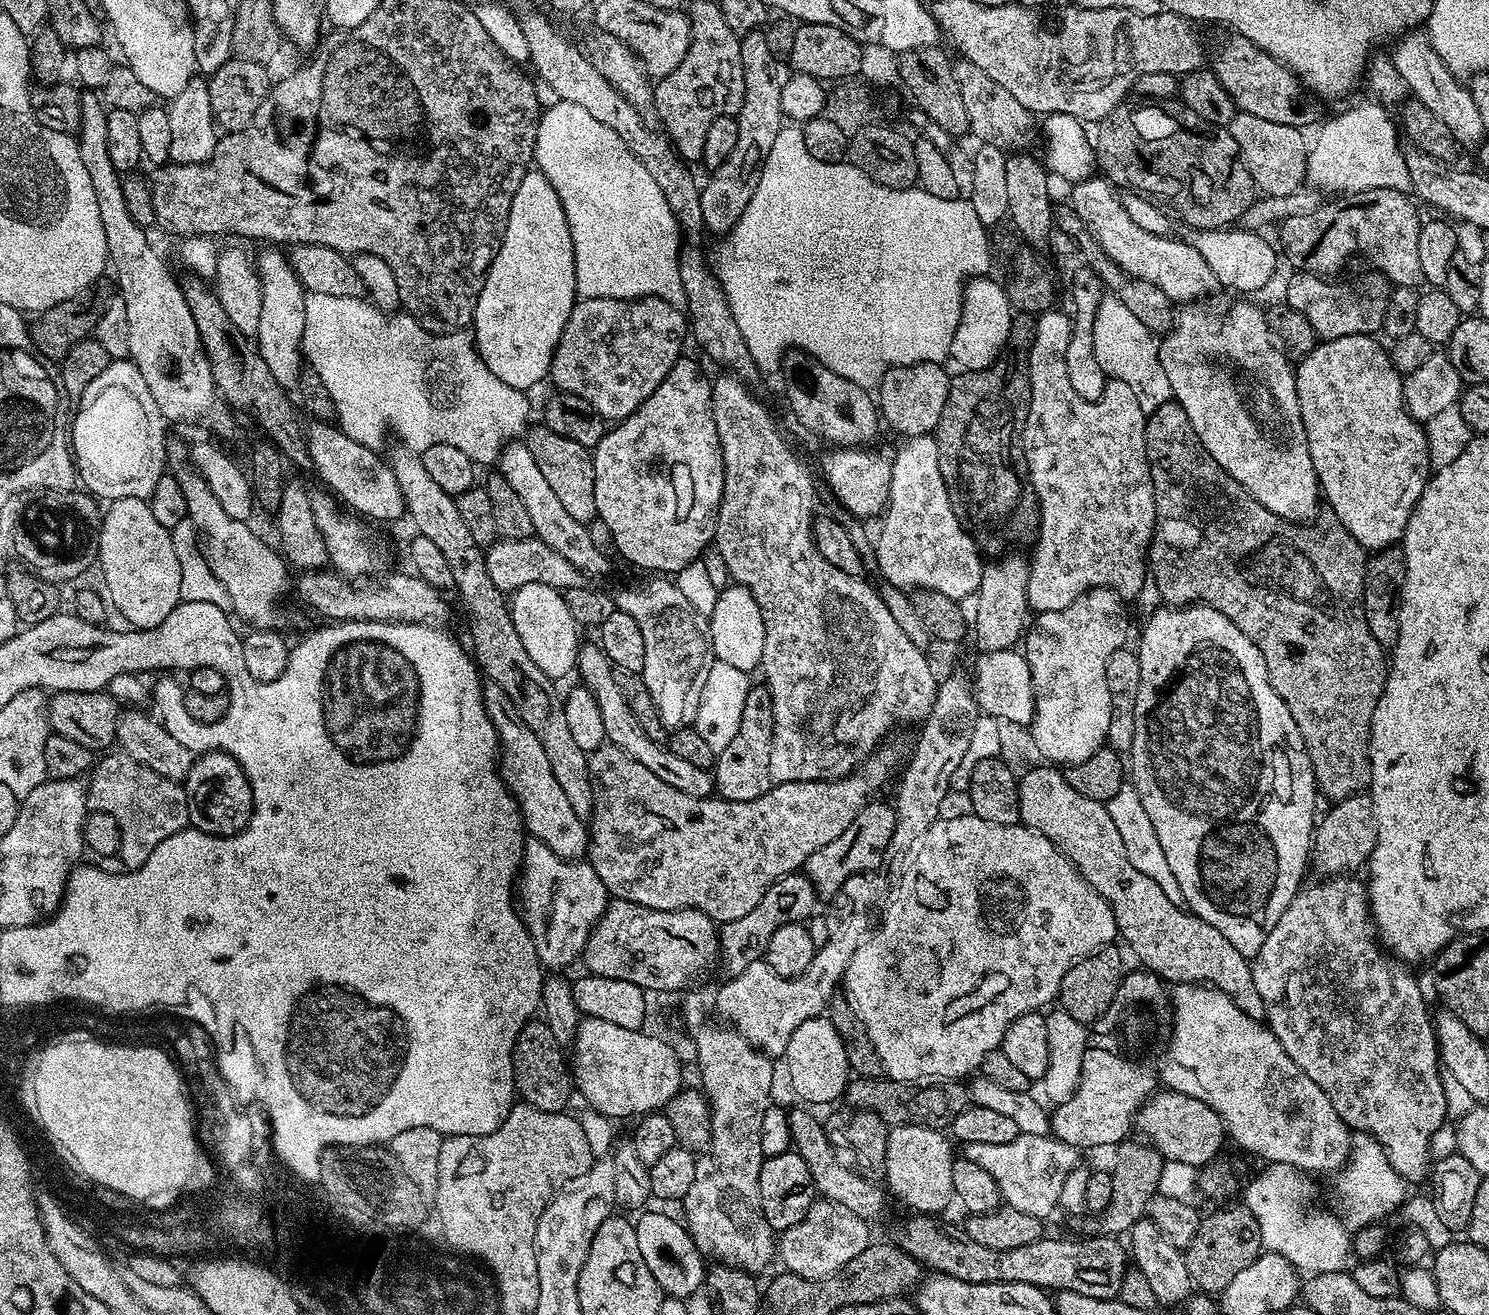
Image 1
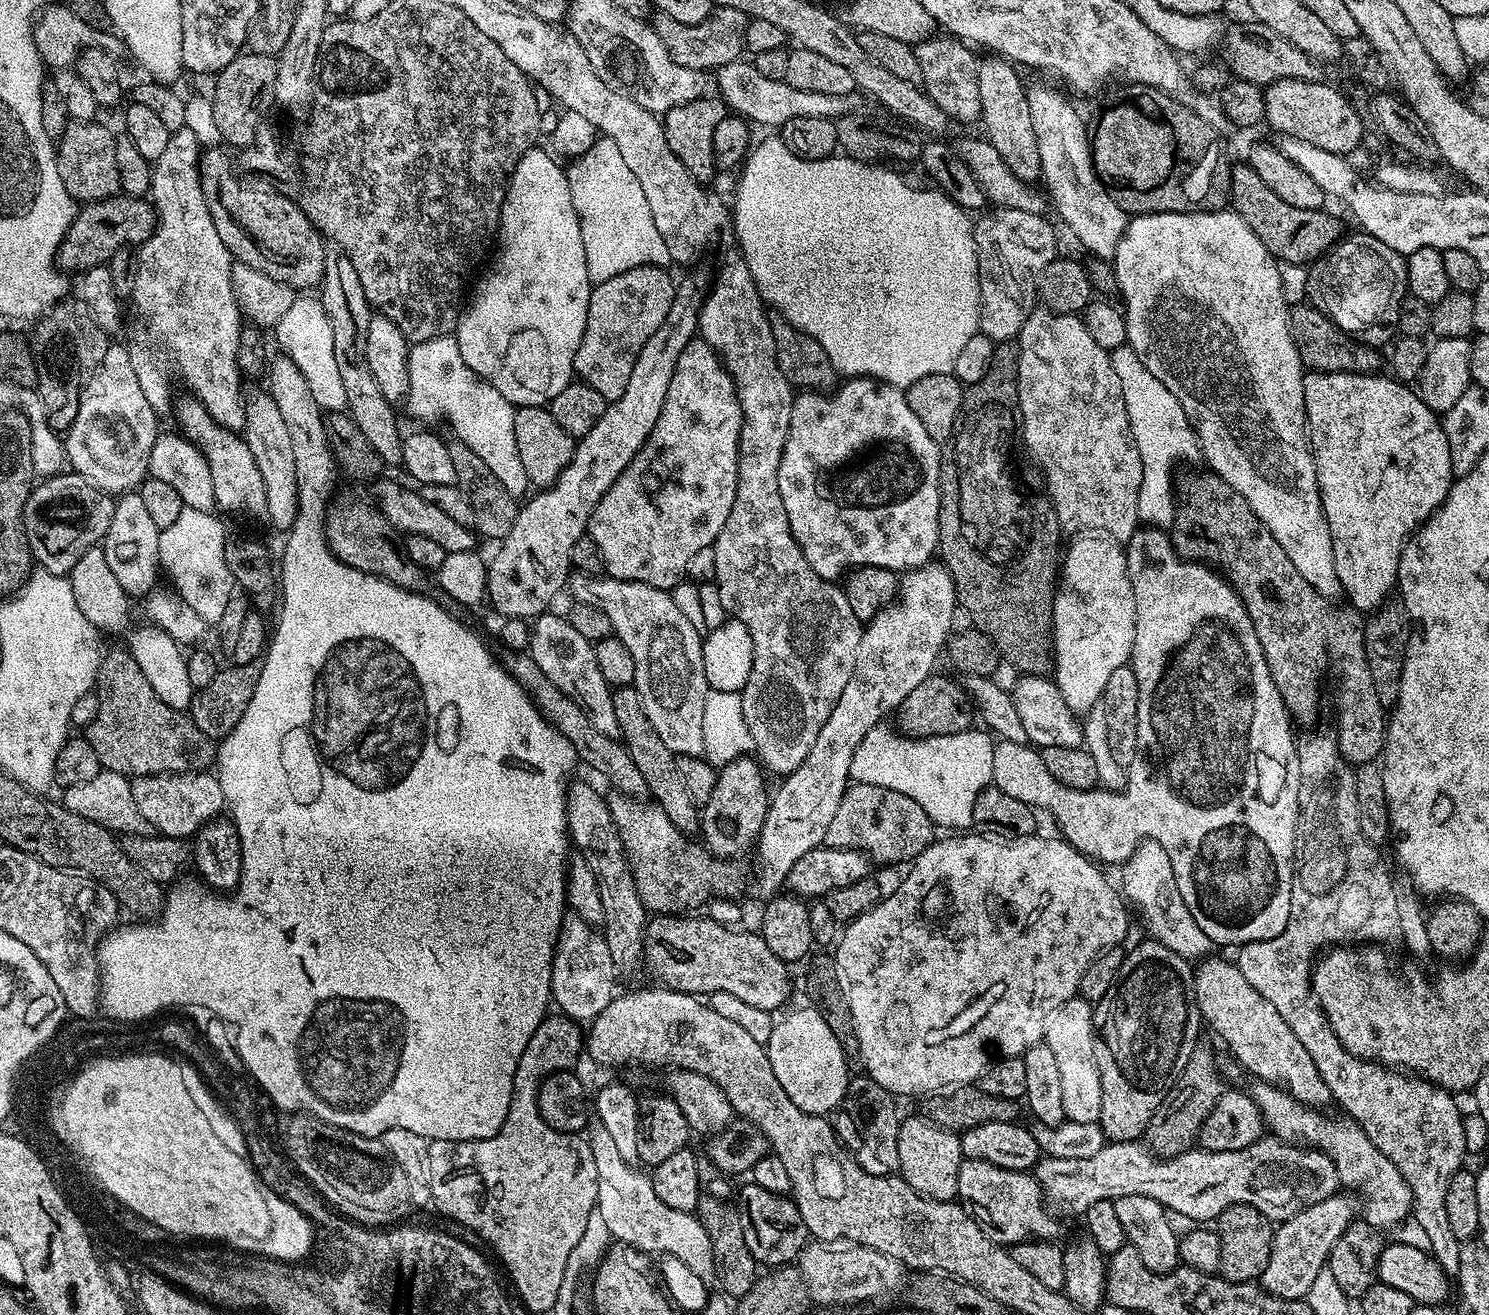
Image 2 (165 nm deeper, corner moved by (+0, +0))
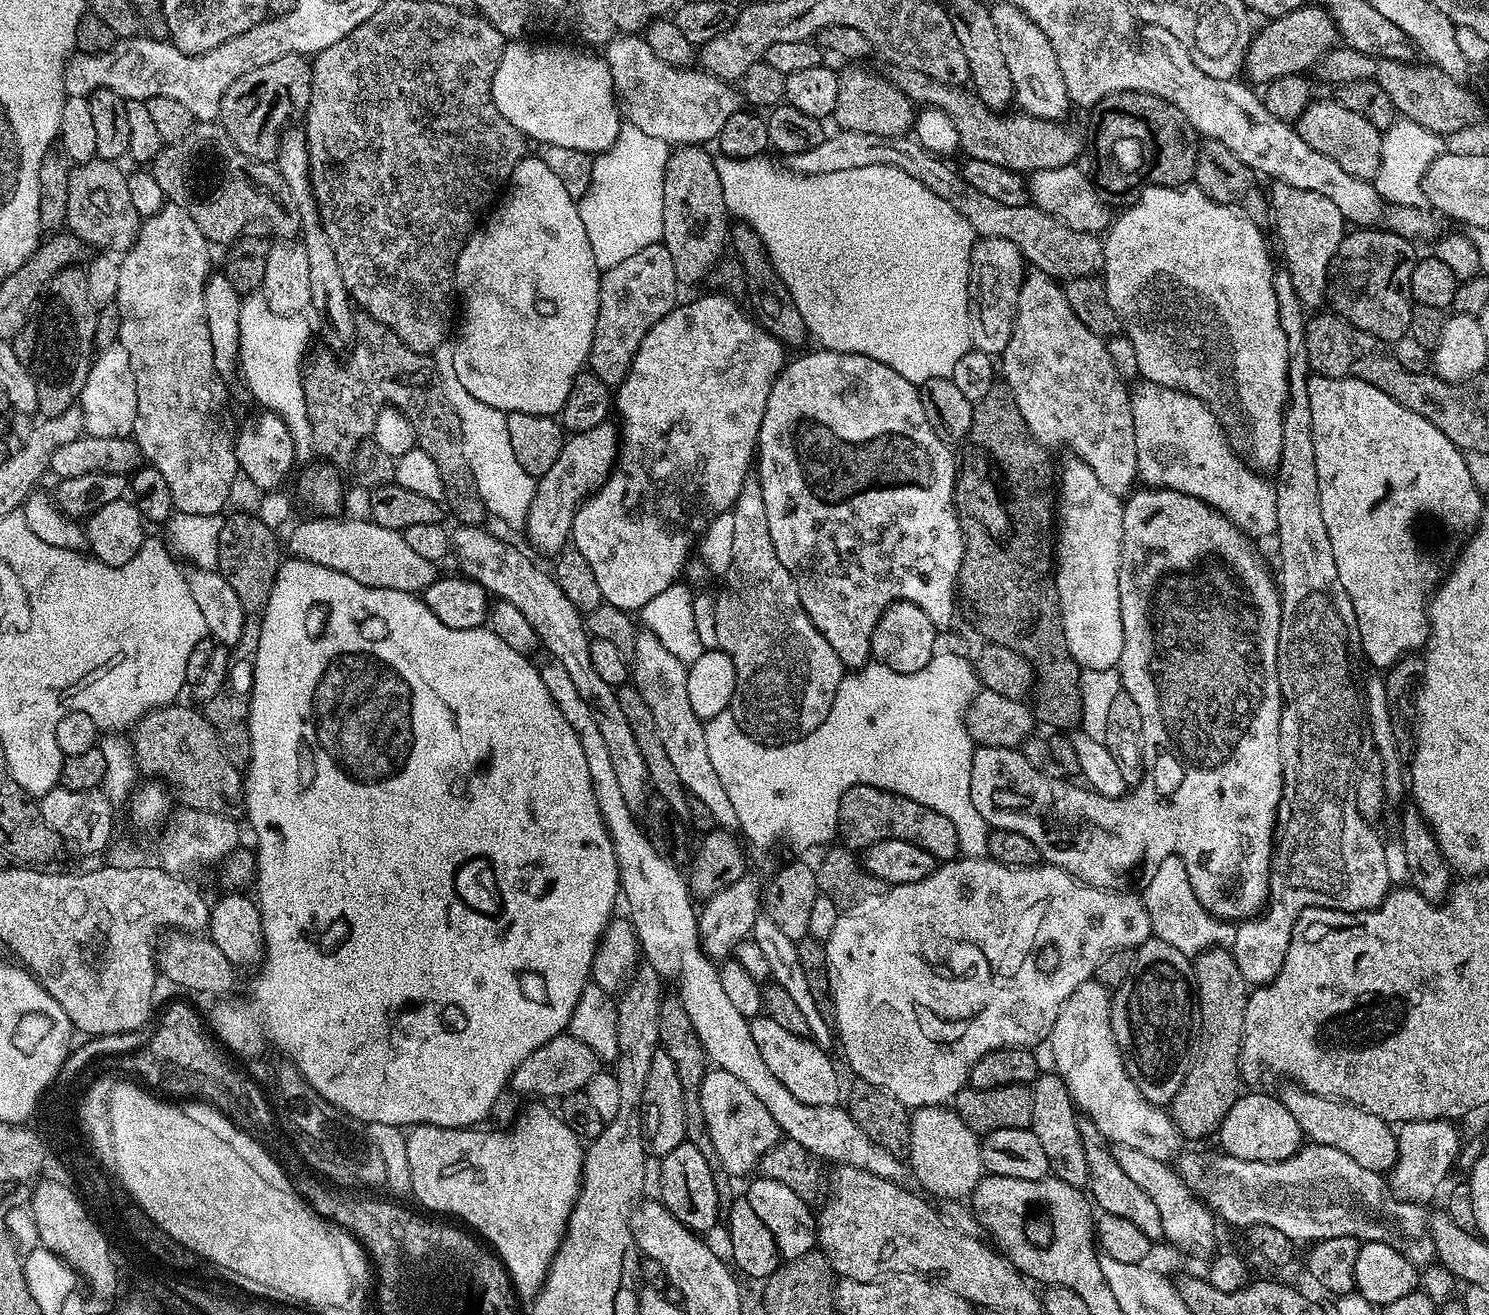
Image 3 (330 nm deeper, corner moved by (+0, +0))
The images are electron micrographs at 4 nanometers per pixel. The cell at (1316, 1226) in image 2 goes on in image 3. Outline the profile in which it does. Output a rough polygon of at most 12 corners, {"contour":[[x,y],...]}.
{"contour":[[1411,1120],[1396,1132],[1392,1195],[1427,1205],[1462,1147],[1457,1125]]}

